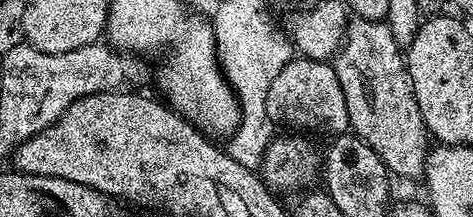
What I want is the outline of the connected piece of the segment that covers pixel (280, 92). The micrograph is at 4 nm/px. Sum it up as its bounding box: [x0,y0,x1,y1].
[268,57,350,137]

